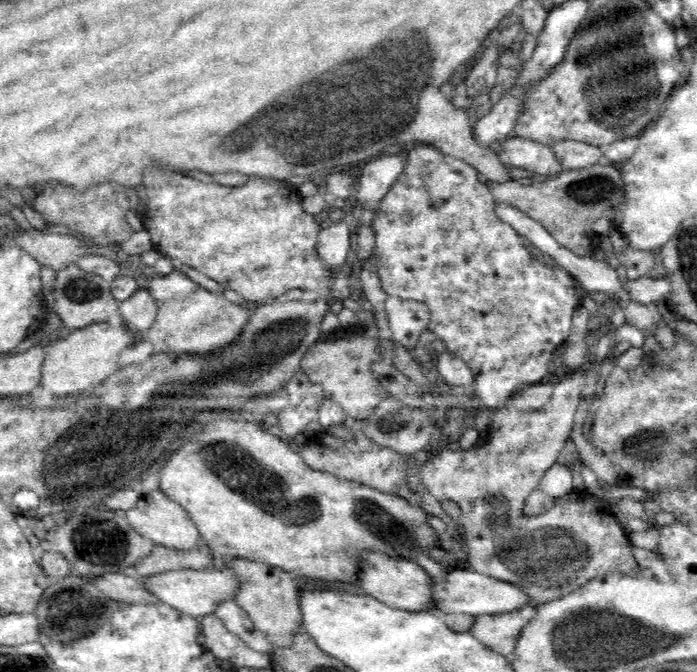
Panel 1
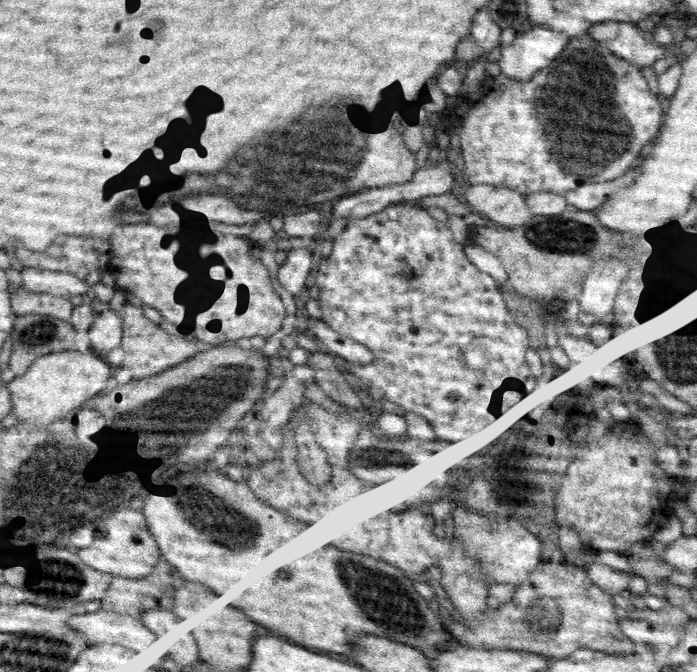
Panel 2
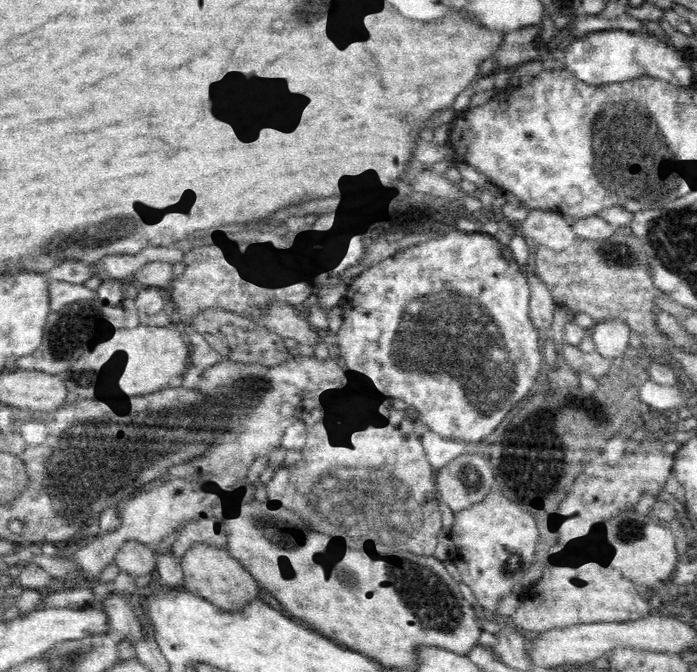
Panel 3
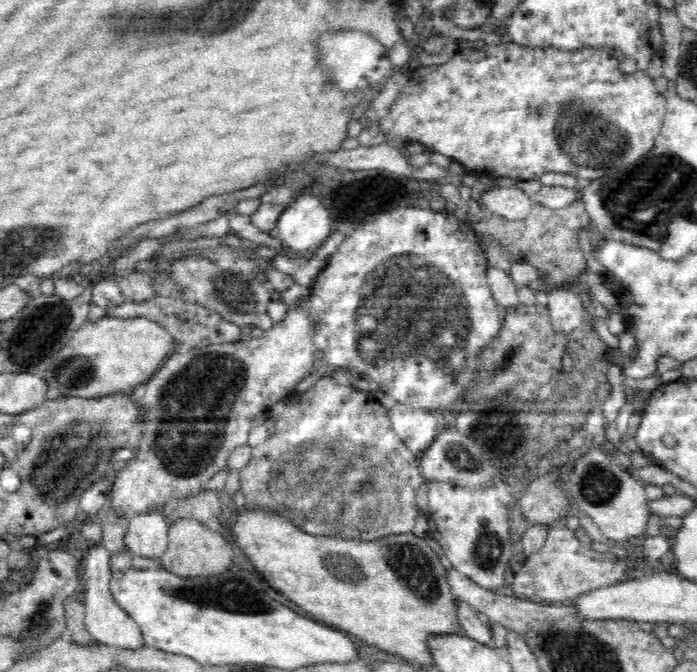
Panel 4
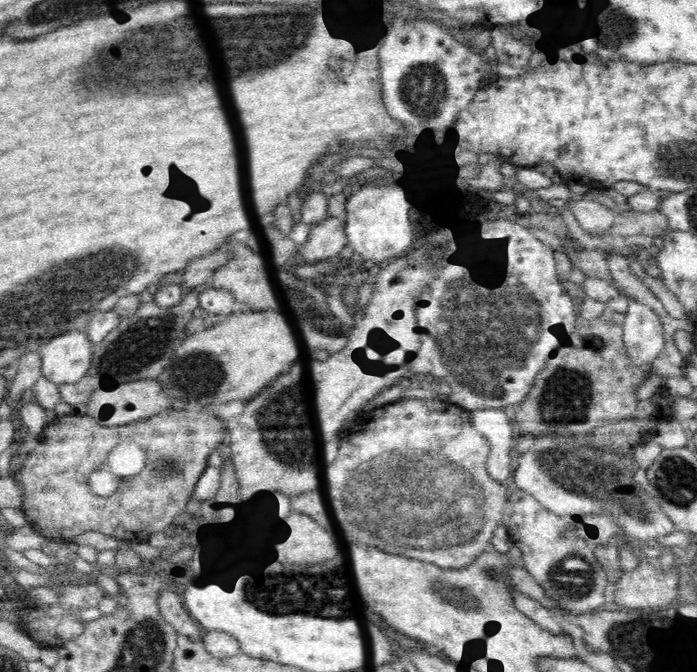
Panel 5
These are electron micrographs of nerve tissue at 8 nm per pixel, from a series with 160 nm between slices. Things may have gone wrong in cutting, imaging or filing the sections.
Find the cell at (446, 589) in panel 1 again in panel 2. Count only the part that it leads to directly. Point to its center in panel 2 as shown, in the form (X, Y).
(461, 667)

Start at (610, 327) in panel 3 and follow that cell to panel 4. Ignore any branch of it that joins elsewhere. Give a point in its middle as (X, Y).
(568, 312)

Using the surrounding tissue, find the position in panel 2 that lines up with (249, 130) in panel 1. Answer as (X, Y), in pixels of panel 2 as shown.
(213, 170)

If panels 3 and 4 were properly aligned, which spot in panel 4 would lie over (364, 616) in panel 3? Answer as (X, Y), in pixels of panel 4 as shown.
(351, 597)

